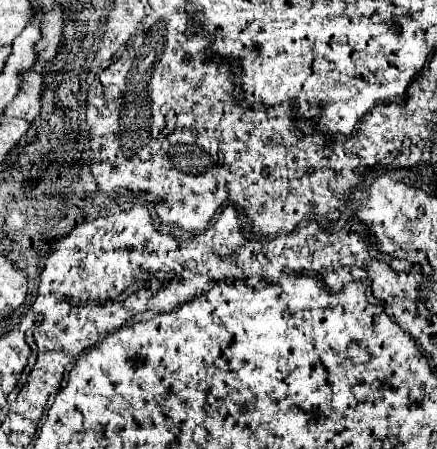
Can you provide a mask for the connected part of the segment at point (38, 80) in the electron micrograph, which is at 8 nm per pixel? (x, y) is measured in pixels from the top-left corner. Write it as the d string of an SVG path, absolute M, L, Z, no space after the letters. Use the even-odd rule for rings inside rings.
M36 69L24 71L20 91L12 99L12 103L4 109L4 115L34 121L40 113L40 93L42 93L42 75Z

